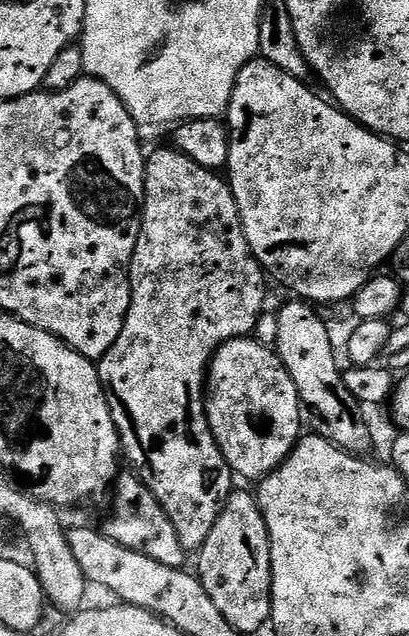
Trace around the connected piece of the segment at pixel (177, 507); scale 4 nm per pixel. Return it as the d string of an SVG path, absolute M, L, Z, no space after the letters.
M175 147L160 148L147 155L144 172L144 210L143 226L138 234L138 246L132 259L132 301L126 314L126 322L122 326L122 334L118 334L118 342L110 346L110 350L98 362L100 381L104 387L104 396L110 406L110 414L114 418L114 426L120 435L120 447L123 455L128 456L131 467L145 486L158 498L162 510L174 522L174 530L178 530L178 538L186 550L198 550L210 538L210 530L214 530L214 522L218 522L218 514L222 514L229 494L234 490L234 473L226 462L214 434L210 430L208 410L206 407L206 377L208 365L212 363L212 355L222 344L231 340L248 338L253 335L259 316L266 311L264 305L264 280L266 273L258 258L250 250L250 242L246 242L246 230L241 224L237 200L227 181L211 168L198 166L193 159L187 158Z

